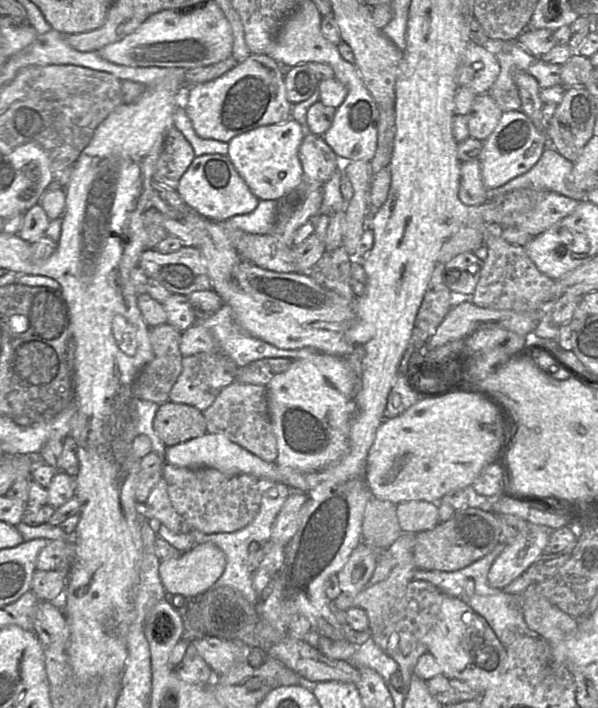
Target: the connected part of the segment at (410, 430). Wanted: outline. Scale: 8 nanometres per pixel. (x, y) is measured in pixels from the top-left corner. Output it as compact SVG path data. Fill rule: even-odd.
M451 392L438 397L421 397L402 414L379 425L367 456L366 479L372 497L395 505L413 500L438 502L451 490L471 486L507 440L506 419L493 401L477 394Z

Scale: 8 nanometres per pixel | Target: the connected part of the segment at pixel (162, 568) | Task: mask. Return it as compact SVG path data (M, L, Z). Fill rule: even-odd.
M211 542L195 544L178 558L164 560L159 565L159 577L167 594L179 594L187 599L196 598L209 590L226 567L224 552Z

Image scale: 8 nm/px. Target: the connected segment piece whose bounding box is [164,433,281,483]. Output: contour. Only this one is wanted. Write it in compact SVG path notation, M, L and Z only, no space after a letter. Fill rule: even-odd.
M206 433L186 442L168 446L165 448L164 457L167 464L174 466L187 468L209 467L226 475L249 474L259 480L269 479L275 483L281 482L281 472L275 462L262 460L220 434Z

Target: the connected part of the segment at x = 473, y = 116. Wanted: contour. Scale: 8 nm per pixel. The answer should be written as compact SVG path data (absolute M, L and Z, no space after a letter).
M477 94L469 114L470 137L485 140L496 128L504 112L488 94Z

